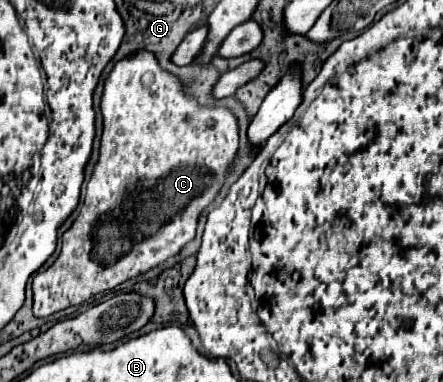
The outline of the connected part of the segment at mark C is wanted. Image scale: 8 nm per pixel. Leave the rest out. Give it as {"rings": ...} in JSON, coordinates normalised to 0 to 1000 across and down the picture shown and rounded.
{"rings":[[[323,128],[300,134],[255,170],[237,207],[228,296],[233,353],[223,421],[196,479],[190,531],[169,584],[142,610],[142,647],[124,688],[74,725],[79,830],[106,830],[147,804],[178,798],[404,668],[436,631],[454,552],[490,516],[535,416],[540,327],[526,291],[512,280],[472,285],[449,275],[445,254],[422,243],[422,223],[359,170],[350,139]]]}

